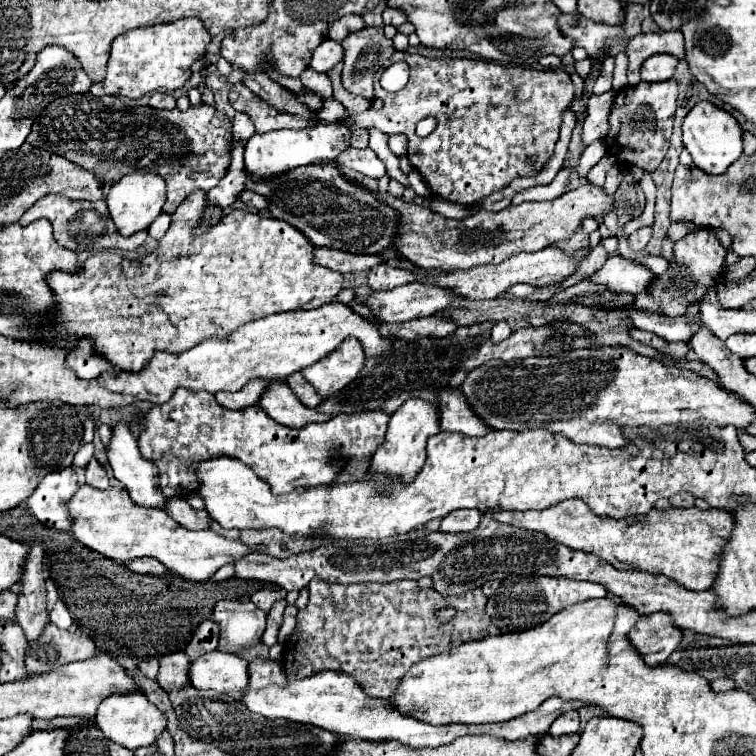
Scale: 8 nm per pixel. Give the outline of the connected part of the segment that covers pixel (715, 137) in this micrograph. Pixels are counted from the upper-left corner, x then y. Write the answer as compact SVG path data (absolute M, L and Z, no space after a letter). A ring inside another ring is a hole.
M700 101L688 111L682 123L682 135L684 147L692 155L694 165L706 173L720 175L742 155L742 129L738 121L728 111L716 107L710 101Z

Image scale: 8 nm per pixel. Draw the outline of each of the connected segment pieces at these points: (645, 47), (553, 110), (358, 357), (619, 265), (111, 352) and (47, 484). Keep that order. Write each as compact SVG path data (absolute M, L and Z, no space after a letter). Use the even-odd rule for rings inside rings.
M658 31L658 33L640 33L626 43L628 55L628 85L636 85L636 75L640 73L640 65L654 53L674 55L676 59L684 59L684 37L680 31Z
M396 51L388 63L396 63L396 61L406 61L408 67L410 67L410 81L406 83L406 87L398 93L388 93L386 89L382 89L380 85L380 77L384 73L386 65L380 67L376 73L374 73L374 95L380 97L384 101L384 107L377 110L367 110L360 114L350 115L345 121L345 125L351 130L359 128L376 127L378 131L382 133L406 133L408 135L408 159L412 163L412 167L418 169L418 173L422 175L422 179L426 181L428 189L432 191L432 195L442 201L450 201L450 203L460 203L464 207L468 205L476 205L478 201L482 201L484 197L496 193L496 191L502 191L510 181L514 181L516 177L536 177L548 163L550 163L550 157L554 153L554 145L560 137L560 125L562 125L562 113L568 109L568 105L572 103L574 99L574 87L572 87L572 81L570 81L570 75L564 73L564 71L536 71L536 69L522 69L522 67L512 67L512 65L500 65L500 63L492 63L492 61L484 61L484 59L450 59L450 57L444 57L444 59L426 59L426 57L420 57L420 55L412 55L412 53L406 53L406 51ZM424 117L434 117L438 121L436 129L420 139L416 135L416 123L422 121Z
M348 337L326 359L314 363L312 367L306 367L302 375L322 399L330 399L346 385L350 385L354 377L358 377L358 373L364 369L364 363L366 355L362 343L354 337Z
M612 255L596 273L584 279L604 285L612 293L630 293L636 297L638 293L646 293L646 289L650 289L656 273L652 273L646 265Z
M194 191L190 193L190 197L186 197L186 201L182 201L182 205L172 213L172 223L170 223L170 229L166 231L166 235L160 239L160 245L156 251L148 253L146 257L142 259L126 259L122 255L118 255L116 251L98 251L94 253L80 269L80 273L62 273L62 271L52 271L48 273L48 285L50 289L54 291L56 295L56 327L50 329L50 339L56 339L60 341L62 337L62 343L68 347L74 339L80 339L80 337L92 337L94 339L94 347L96 347L96 353L100 353L102 357L106 357L114 367L120 367L124 371L134 371L134 373L140 373L142 365L146 367L146 363L154 357L156 351L168 351L168 353L184 353L192 347L196 347L200 341L204 339L210 339L210 337L226 337L230 335L234 329L238 329L240 325L244 323L250 323L250 321L256 321L256 319L262 319L262 317L268 317L268 315L274 315L274 313L280 313L280 311L292 311L292 309L316 309L324 303L332 303L336 299L336 295L344 289L344 275L340 273L334 273L332 269L326 269L326 267L320 267L320 265L314 265L314 245L310 245L310 241L306 241L306 237L302 237L302 233L298 233L292 225L286 225L284 221L278 221L278 219L272 219L272 217L262 217L258 213L248 213L244 209L232 209L230 213L224 213L218 223L210 225L204 233L196 235L196 229L200 227L200 221L202 221L202 215L206 213L206 193L204 191Z
M66 467L62 471L46 475L34 489L32 497L26 499L26 505L32 511L32 515L46 527L68 531L72 519L68 515L66 501L74 495L76 489L78 489L76 473L72 471L72 467Z

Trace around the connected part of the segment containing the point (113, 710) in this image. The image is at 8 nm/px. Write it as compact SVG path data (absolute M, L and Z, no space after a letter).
M138 691L128 693L128 695L106 697L100 703L94 721L110 741L124 745L126 749L132 749L132 751L138 747L152 745L166 729L166 715L156 705L152 705L144 693L138 693Z

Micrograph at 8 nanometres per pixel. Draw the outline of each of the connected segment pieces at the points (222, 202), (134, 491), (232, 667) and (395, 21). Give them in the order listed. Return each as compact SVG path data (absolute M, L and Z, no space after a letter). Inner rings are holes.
M232 141L232 165L230 165L226 177L218 183L218 187L208 193L208 199L210 199L212 205L228 207L228 205L232 205L236 201L240 191L244 191L242 155L244 155L242 141Z
M118 423L114 427L114 433L112 433L112 441L110 441L110 449L108 449L108 461L110 461L110 467L114 471L114 477L126 487L126 491L130 493L132 501L142 505L142 507L154 507L154 509L166 509L166 497L162 493L162 489L158 489L158 469L154 463L146 461L142 455L140 455L140 449L138 449L138 441L134 439L134 435L130 433L128 425L124 423Z
M206 653L192 661L190 683L196 689L214 689L218 693L242 693L248 689L248 661L232 653Z
M386 7L384 11L384 25L394 25L394 27L400 27L402 23L406 23L406 15L400 11L400 9L392 9L392 7Z

